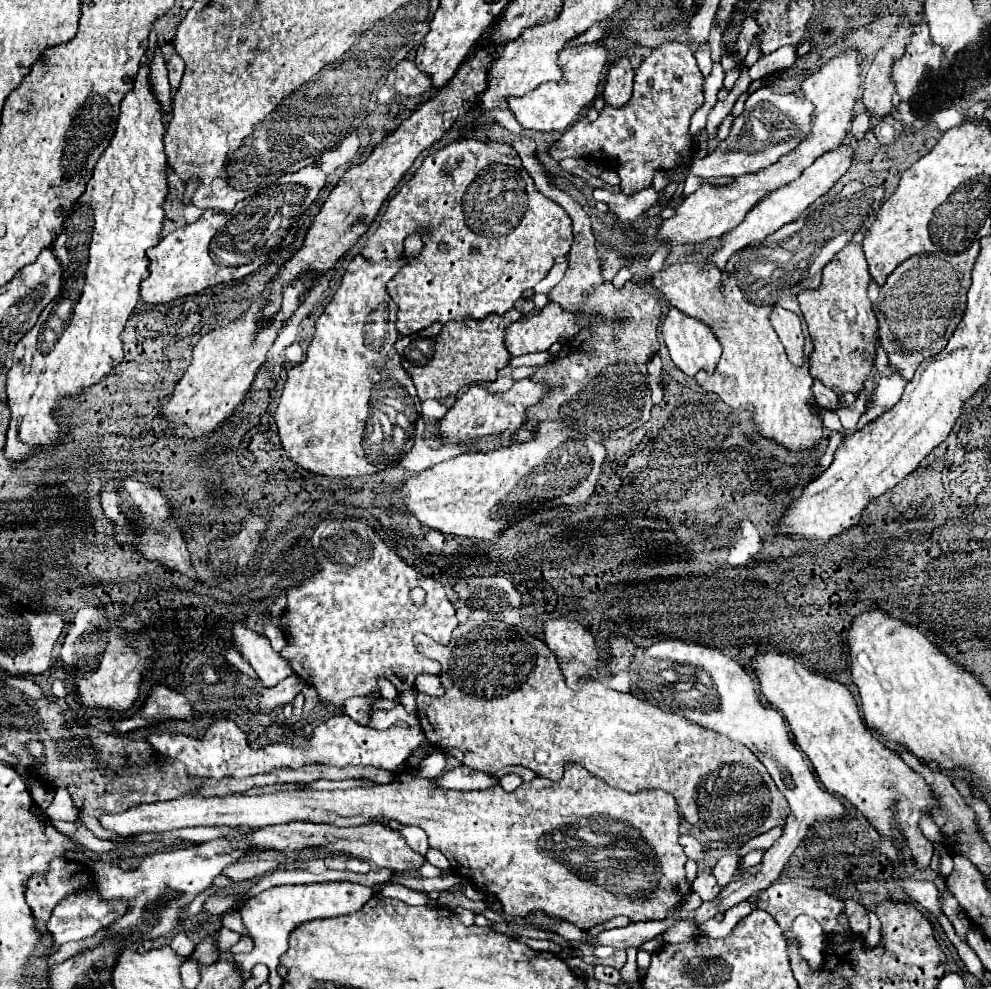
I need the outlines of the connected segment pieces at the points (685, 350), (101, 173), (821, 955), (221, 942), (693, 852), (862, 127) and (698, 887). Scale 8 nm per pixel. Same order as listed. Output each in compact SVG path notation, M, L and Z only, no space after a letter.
M669 307L669 313L665 317L663 339L665 339L665 345L669 349L673 363L689 377L695 377L695 373L699 369L713 371L715 363L719 361L721 347L719 347L719 339L715 339L715 333L711 331L711 327L707 327L707 323L703 323L701 319L691 319L689 315L683 315L683 311L679 311L675 307Z
M147 61L139 67L133 83L133 91L125 95L121 103L121 115L117 121L115 135L99 157L91 179L87 181L85 193L73 203L69 217L63 223L61 235L53 241L55 255L63 265L63 295L43 309L39 321L23 339L17 343L13 363L7 373L6 389L11 407L11 425L7 431L5 457L21 461L35 453L37 445L49 445L61 439L55 409L59 399L79 393L83 387L95 385L103 375L111 371L123 359L121 331L129 315L139 301L139 283L149 275L149 259L145 251L159 243L163 223L163 203L169 195L167 185L167 159L163 149L163 109L155 95L151 95L151 83L147 83Z
M799 915L793 921L793 933L799 945L799 955L807 961L807 965L813 971L817 971L825 961L825 947L827 947L827 937L823 927L815 919Z
M221 927L219 933L217 933L217 951L219 951L219 955L227 953L239 941L239 937L241 937L239 933L235 933L235 931L227 929L227 927Z
M681 835L679 841L681 841L681 847L683 847L683 851L685 851L685 855L687 855L689 859L693 859L695 863L701 863L701 861L703 861L703 857L705 857L705 847L703 847L695 837L691 837L691 835Z
M861 111L861 113L857 113L857 117L855 117L853 125L851 125L851 135L857 141L863 141L867 129L869 129L869 115L867 115L867 111Z
M697 873L691 889L703 899L703 901L711 901L719 895L719 887L717 887L717 881L711 873Z

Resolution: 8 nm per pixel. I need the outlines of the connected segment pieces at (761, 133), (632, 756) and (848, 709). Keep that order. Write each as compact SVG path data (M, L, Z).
M761 87L749 95L743 113L733 121L731 133L717 145L713 153L703 159L695 159L693 175L707 183L715 177L737 177L759 171L775 163L781 155L793 151L801 139L809 135L813 105L799 95L777 95L769 87Z
M469 619L469 621L465 621L463 625L459 625L453 631L451 643L439 645L429 635L419 633L419 635L415 635L415 647L425 657L439 661L439 665L441 665L439 679L441 679L441 685L445 689L445 693L441 697L431 697L431 695L425 695L425 693L417 693L417 717L419 717L419 723L421 723L421 729L425 731L425 737L427 737L427 741L431 745L435 745L439 749L459 749L459 751L463 751L463 765L467 765L467 767L471 767L475 771L497 773L497 771L501 771L503 767L509 767L509 765L523 765L523 767L529 767L531 771L535 771L539 777L559 781L563 777L563 765L567 761L575 761L575 763L583 765L591 775L601 777L611 787L617 787L617 789L623 789L623 791L629 791L629 793L637 793L637 791L645 791L645 789L663 789L663 791L671 793L675 797L675 801L679 805L679 813L685 817L685 821L699 827L709 841L745 843L745 841L769 831L775 825L785 825L783 819L789 813L787 801L783 799L781 791L777 791L777 785L771 779L771 775L767 773L767 769L763 767L763 763L747 747L727 739L725 735L719 735L719 733L715 733L711 729L705 729L705 727L685 719L683 715L665 713L659 707L649 705L649 703L645 703L645 701L641 701L641 699L637 699L637 697L633 697L629 693L607 689L597 679L579 677L579 689L577 691L569 689L567 683L565 683L565 675L563 675L563 671L559 667L559 657L547 647L547 643L543 643L541 639L527 633L523 627L507 627L507 625L499 623L499 621Z
M757 651L755 657L751 657L751 671L759 679L761 695L767 703L787 719L797 745L813 763L825 789L833 795L845 797L885 837L891 837L889 829L893 826L894 816L894 823L899 825L911 847L917 867L925 869L931 861L933 843L921 835L917 822L924 814L930 815L929 809L937 805L937 799L933 799L925 779L907 767L901 757L885 747L867 727L857 711L851 691L843 683L807 669L779 651Z

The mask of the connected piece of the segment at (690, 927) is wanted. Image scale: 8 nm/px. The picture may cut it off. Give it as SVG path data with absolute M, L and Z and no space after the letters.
M679 919L675 925L669 927L669 931L665 931L663 939L665 943L679 943L679 941L687 941L699 935L699 927L695 927L695 923L687 923L687 919Z

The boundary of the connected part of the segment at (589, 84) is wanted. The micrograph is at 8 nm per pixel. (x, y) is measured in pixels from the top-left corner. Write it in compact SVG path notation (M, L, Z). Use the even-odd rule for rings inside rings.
M583 43L577 47L567 47L559 53L559 65L563 67L563 79L557 83L543 83L531 93L523 97L509 97L509 109L525 129L537 129L537 131L565 131L569 129L581 115L585 107L589 107L599 89L601 71L609 65L607 61L609 49L605 43Z

